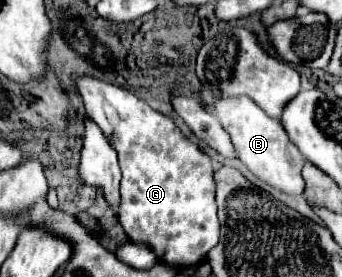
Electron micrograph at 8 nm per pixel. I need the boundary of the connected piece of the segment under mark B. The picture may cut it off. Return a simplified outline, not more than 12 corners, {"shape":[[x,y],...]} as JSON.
{"shape":[[252,99],[208,105],[264,183],[304,193],[306,159]]}

